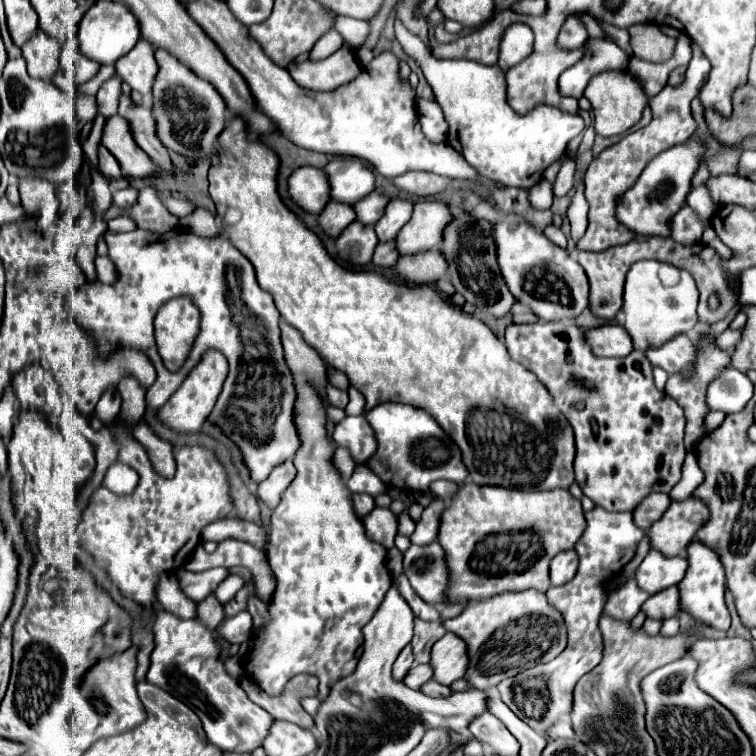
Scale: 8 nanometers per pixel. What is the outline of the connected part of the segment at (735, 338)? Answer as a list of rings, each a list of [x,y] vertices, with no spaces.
[[[726,329],[721,333],[720,337],[715,337],[715,345],[722,350],[732,351],[740,342],[742,329],[731,330]]]

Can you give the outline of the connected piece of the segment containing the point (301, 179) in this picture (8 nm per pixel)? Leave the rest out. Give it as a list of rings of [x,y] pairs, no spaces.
[[[304,166],[294,170],[288,178],[288,194],[308,214],[320,214],[328,204],[328,184],[324,184],[318,168]]]

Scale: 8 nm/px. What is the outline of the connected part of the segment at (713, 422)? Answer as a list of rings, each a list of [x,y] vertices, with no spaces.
[[[711,411],[705,418],[705,426],[706,426],[707,431],[710,432],[718,428],[724,421],[725,417],[726,417],[726,414],[724,412]]]

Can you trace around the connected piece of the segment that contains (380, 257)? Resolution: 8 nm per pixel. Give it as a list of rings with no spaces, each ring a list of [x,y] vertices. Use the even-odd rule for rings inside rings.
[[[394,242],[378,244],[378,246],[376,246],[374,256],[372,256],[372,264],[374,264],[374,266],[390,268],[390,266],[394,266],[394,262],[396,262],[396,260],[398,260],[398,252],[396,252]]]

